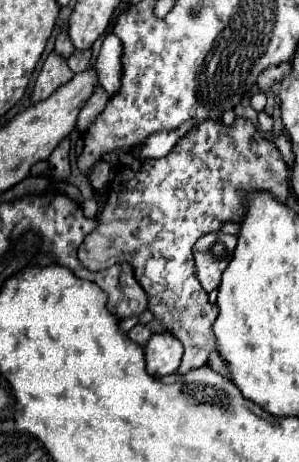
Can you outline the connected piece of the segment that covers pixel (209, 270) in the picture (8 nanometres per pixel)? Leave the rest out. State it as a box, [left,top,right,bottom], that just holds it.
[193,233,237,293]

